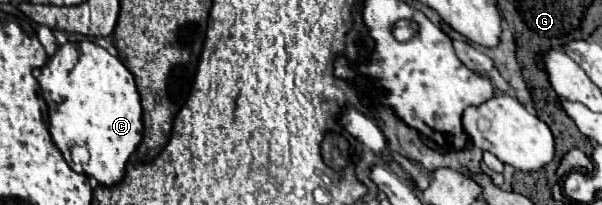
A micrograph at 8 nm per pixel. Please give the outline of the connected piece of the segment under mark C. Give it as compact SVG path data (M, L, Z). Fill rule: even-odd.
M82 40L58 46L56 54L36 70L42 98L48 104L48 132L64 154L68 166L76 172L94 176L104 186L114 186L124 176L124 166L130 154L142 140L142 106L134 76L106 48ZM72 146L84 146L90 152L86 164L74 164L70 158Z

